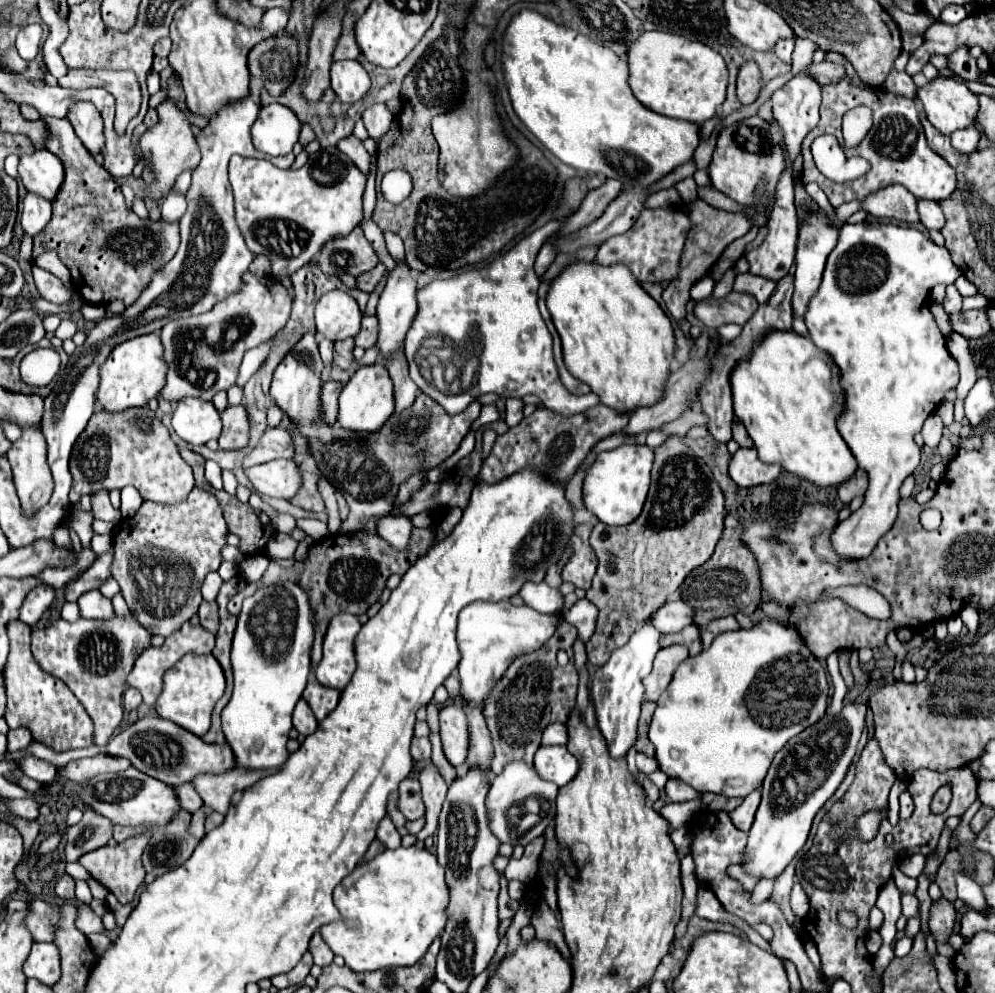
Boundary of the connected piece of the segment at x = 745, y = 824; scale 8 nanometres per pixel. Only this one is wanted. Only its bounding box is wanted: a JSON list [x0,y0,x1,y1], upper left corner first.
[729,791,761,831]

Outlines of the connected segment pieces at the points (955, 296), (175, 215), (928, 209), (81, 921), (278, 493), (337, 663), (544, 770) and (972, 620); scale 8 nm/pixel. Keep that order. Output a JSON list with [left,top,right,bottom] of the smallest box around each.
[[943,285,961,311],[161,187,185,221],[917,199,945,229],[76,904,118,943],[245,459,301,499],[315,615,361,691],[535,745,579,787],[959,607,979,637]]

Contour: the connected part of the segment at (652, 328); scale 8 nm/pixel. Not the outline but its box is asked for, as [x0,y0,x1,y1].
[547,261,675,411]

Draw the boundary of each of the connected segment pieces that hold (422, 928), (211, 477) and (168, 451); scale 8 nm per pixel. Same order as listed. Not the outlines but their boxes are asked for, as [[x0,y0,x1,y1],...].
[[319,847,449,971],[205,460,223,489],[69,407,193,505]]

